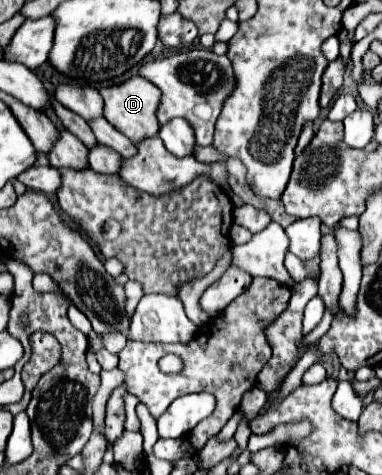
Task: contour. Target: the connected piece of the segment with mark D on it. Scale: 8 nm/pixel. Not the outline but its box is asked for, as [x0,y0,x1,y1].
[99,77,161,145]

